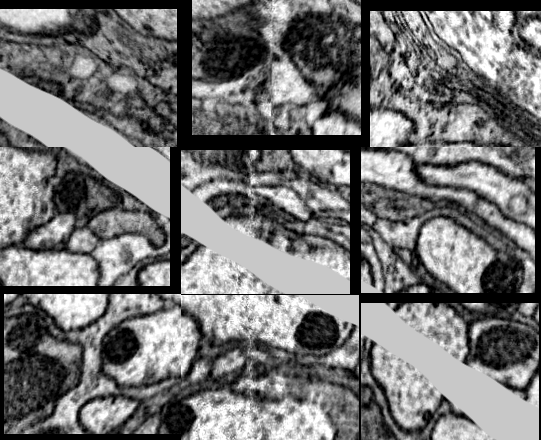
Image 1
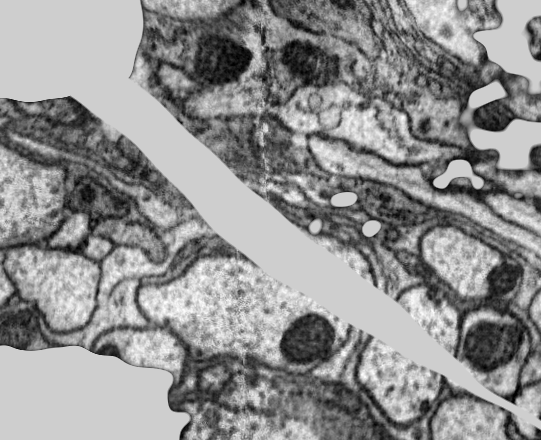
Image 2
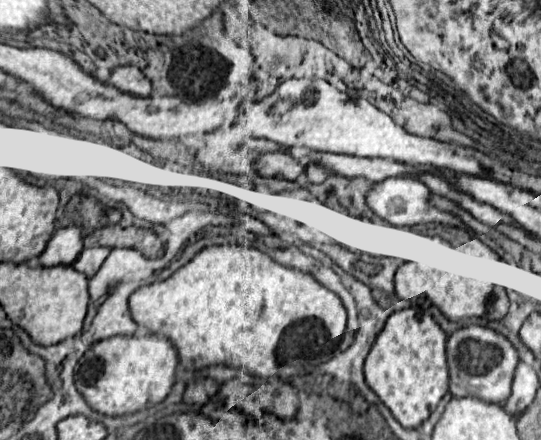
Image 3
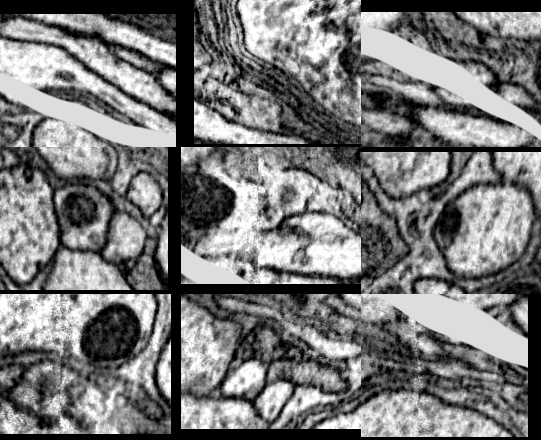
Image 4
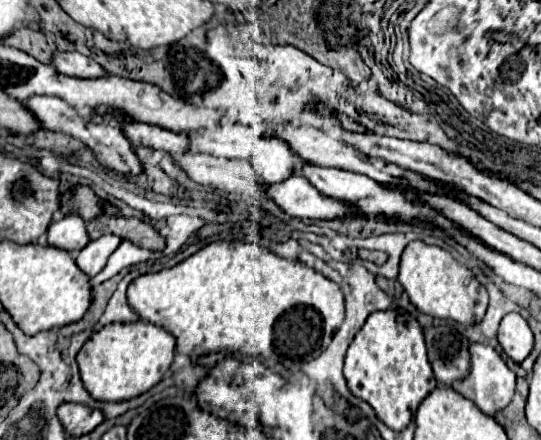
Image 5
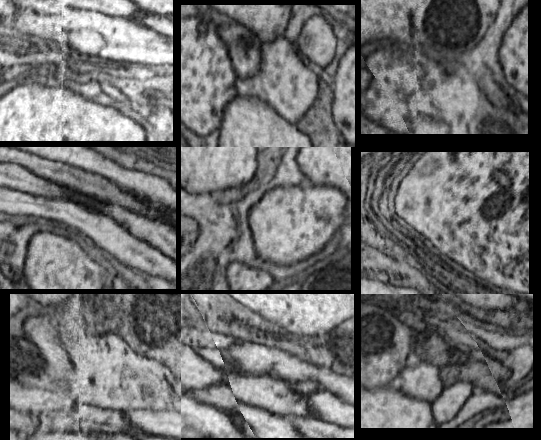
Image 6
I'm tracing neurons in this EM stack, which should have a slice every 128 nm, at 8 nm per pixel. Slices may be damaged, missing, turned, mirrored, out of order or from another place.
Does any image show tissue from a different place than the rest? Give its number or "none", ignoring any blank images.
none

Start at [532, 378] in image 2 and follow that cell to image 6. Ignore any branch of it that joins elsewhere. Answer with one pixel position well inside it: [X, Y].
[285, 82]

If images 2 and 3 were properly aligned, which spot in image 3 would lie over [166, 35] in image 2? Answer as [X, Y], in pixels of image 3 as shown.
[147, 47]

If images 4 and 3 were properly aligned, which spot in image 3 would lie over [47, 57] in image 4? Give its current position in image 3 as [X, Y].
[404, 189]

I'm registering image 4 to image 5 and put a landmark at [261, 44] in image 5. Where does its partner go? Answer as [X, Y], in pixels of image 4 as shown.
[265, 170]

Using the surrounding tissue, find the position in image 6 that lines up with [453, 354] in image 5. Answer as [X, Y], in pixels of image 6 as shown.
[262, 57]

